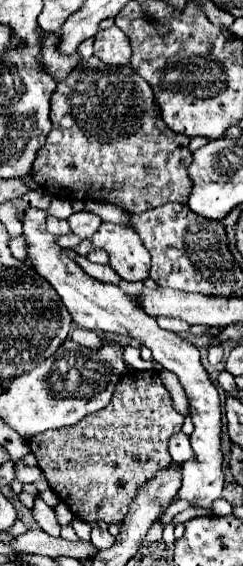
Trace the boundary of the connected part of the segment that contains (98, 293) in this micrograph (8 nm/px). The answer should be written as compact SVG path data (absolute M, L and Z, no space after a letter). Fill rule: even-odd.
M29 208L23 214L23 236L27 242L27 254L31 260L33 270L43 276L61 296L63 304L67 306L69 314L73 316L73 322L79 328L87 330L103 330L103 332L115 332L123 336L131 336L139 340L143 346L147 346L153 352L153 360L163 364L167 370L175 372L191 406L191 418L195 424L195 430L191 434L191 446L195 456L187 462L183 462L183 486L179 490L179 500L191 502L191 506L199 508L211 508L211 502L221 498L223 492L223 452L221 452L221 406L219 406L219 392L209 380L207 370L201 364L201 354L195 344L191 344L187 338L161 330L149 314L145 314L137 300L123 288L115 284L107 284L101 280L91 278L83 272L83 268L65 256L63 248L57 246L55 236L47 234L45 230L45 216L47 212L39 208Z

